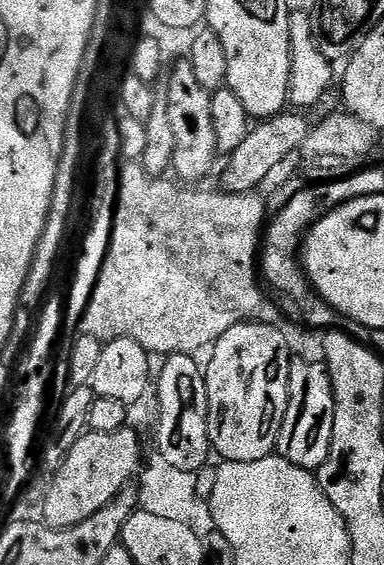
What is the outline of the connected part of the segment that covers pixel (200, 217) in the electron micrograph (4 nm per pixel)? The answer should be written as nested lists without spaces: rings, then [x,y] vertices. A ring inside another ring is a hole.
[[[128,162],[120,169],[120,196],[116,199],[116,220],[112,224],[112,241],[108,247],[108,253],[104,259],[104,265],[102,270],[98,274],[96,279],[96,285],[94,286],[92,305],[90,305],[90,311],[87,313],[87,323],[84,324],[84,329],[87,329],[87,333],[90,338],[101,342],[107,342],[110,340],[117,340],[118,338],[134,338],[134,342],[138,342],[138,346],[142,346],[146,349],[152,349],[156,352],[155,355],[160,358],[167,358],[177,354],[200,354],[200,351],[211,349],[212,345],[217,340],[222,338],[222,334],[226,334],[226,330],[230,330],[234,326],[239,324],[247,324],[249,322],[253,324],[271,324],[273,326],[279,325],[282,317],[281,309],[278,307],[275,299],[262,287],[261,277],[258,275],[258,257],[262,247],[262,229],[266,224],[266,212],[264,216],[264,203],[266,203],[265,197],[257,194],[256,192],[229,192],[226,190],[219,190],[220,192],[183,192],[180,188],[175,188],[174,185],[168,181],[168,178],[154,178],[148,171],[144,169],[143,163],[140,162]]]

